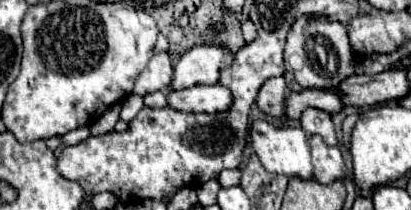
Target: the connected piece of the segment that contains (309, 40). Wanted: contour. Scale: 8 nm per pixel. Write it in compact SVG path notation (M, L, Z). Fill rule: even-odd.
M317 17L297 19L287 35L285 67L287 67L287 71L291 71L291 77L307 89L337 87L343 79L347 79L349 75L355 73L353 53L349 47L349 37L347 37L345 25L327 23Z

